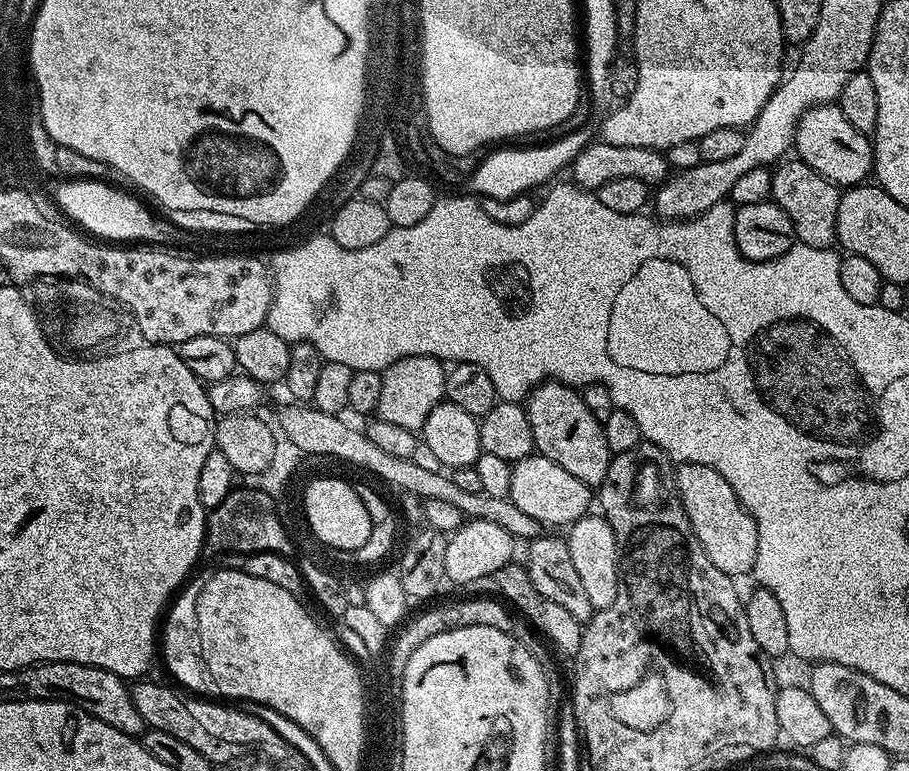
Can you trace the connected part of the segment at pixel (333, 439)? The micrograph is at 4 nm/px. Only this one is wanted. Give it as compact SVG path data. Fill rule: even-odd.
M288 402L288 405L280 412L280 428L282 436L282 431L284 431L285 438L298 451L305 452L308 456L333 456L344 464L365 468L370 475L385 480L390 487L401 488L412 496L420 496L421 501L439 498L442 502L451 502L454 506L458 506L461 517L498 522L498 526L502 526L502 530L506 530L506 534L510 534L517 541L527 542L541 535L541 524L534 518L530 518L530 514L518 510L518 506L514 506L512 500L490 498L490 494L485 492L470 494L459 488L447 471L416 464L415 459L394 458L394 454L386 454L386 450L374 446L374 442L370 442L367 431L360 429L359 432L354 425L347 424L340 416L331 416L304 402ZM435 470L440 472L435 472Z

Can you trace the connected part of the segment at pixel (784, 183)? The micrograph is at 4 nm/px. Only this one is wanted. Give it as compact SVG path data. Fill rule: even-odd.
M788 158L775 165L772 172L771 199L776 201L796 231L799 243L811 248L832 248L837 243L836 223L841 189L817 174L805 160Z

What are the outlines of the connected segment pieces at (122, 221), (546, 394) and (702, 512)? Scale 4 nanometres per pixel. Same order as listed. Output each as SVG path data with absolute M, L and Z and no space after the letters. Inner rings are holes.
M100 180L59 181L54 202L65 216L85 233L116 244L147 244L163 248L183 248L192 245L197 233L153 214L129 191L111 187Z
M550 380L534 388L526 401L530 430L534 430L536 452L550 458L550 462L558 462L562 470L574 474L578 482L589 488L599 489L606 478L606 470L610 470L613 453L606 446L606 434L603 423L590 414L583 395L577 389Z
M681 464L675 469L674 492L688 515L692 533L706 550L710 562L726 575L739 578L753 571L758 558L758 526L756 520L738 502L738 494L730 490L730 482L710 466Z

